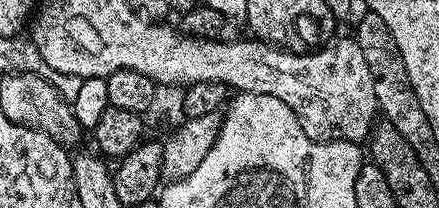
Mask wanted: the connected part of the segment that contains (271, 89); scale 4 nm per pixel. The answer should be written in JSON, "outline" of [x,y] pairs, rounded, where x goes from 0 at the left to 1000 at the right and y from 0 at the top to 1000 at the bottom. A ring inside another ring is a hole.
{"outline":[[[560,178],[544,183],[538,197],[528,197],[528,370],[533,389],[542,389],[533,428],[540,442],[554,438],[581,438],[595,457],[626,457],[638,466],[642,486],[654,495],[665,529],[670,529],[679,553],[679,577],[692,596],[697,630],[704,649],[715,654],[718,668],[727,678],[749,678],[754,668],[786,668],[790,688],[822,692],[825,668],[841,673],[845,663],[847,635],[854,625],[856,587],[852,591],[852,567],[863,567],[866,538],[861,524],[861,452],[852,423],[852,375],[847,351],[838,332],[838,293],[829,293],[829,255],[820,236],[820,216],[804,183],[779,188],[772,197],[763,226],[736,221],[731,236],[736,245],[724,245],[718,264],[679,264],[688,255],[654,255],[649,240],[636,236],[631,221],[617,216],[604,197],[590,197],[574,178],[574,226],[569,226],[569,178],[565,178],[565,226],[560,226]]]}

